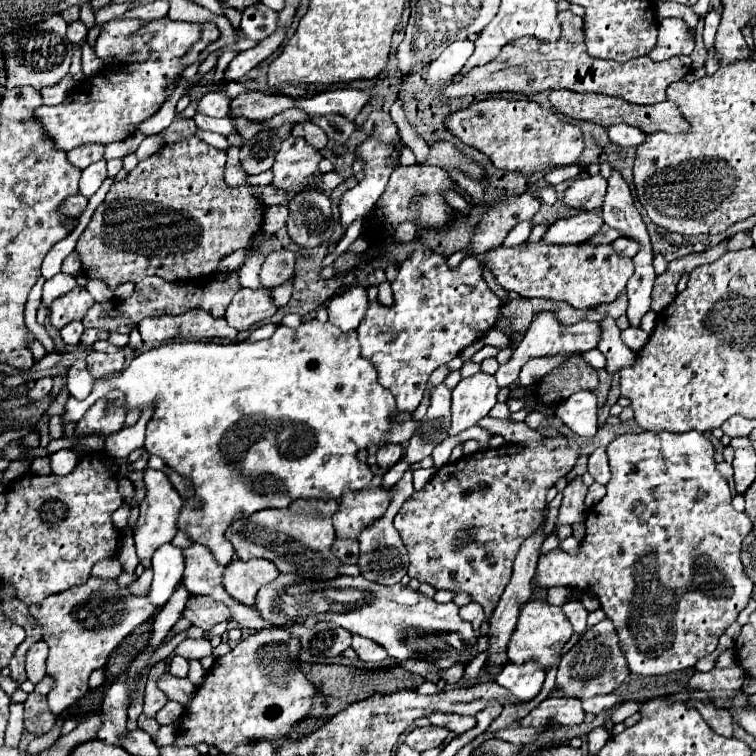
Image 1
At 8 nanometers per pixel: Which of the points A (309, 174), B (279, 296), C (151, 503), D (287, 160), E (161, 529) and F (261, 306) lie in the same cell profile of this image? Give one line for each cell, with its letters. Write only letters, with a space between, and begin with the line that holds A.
A D
B
C E
F

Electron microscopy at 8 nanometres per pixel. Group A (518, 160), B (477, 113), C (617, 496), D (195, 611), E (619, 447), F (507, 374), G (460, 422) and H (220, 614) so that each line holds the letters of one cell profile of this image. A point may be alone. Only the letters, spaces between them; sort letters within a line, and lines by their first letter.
A B
C E
D H
F
G

